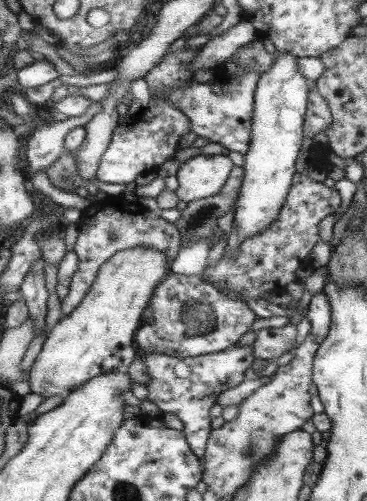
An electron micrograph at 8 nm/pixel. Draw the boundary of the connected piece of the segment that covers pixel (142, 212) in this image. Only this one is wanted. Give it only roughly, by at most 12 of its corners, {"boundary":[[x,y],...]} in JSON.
{"boundary":[[123,196],[92,200],[77,223],[71,315],[116,253],[151,248],[170,267],[173,224]]}

